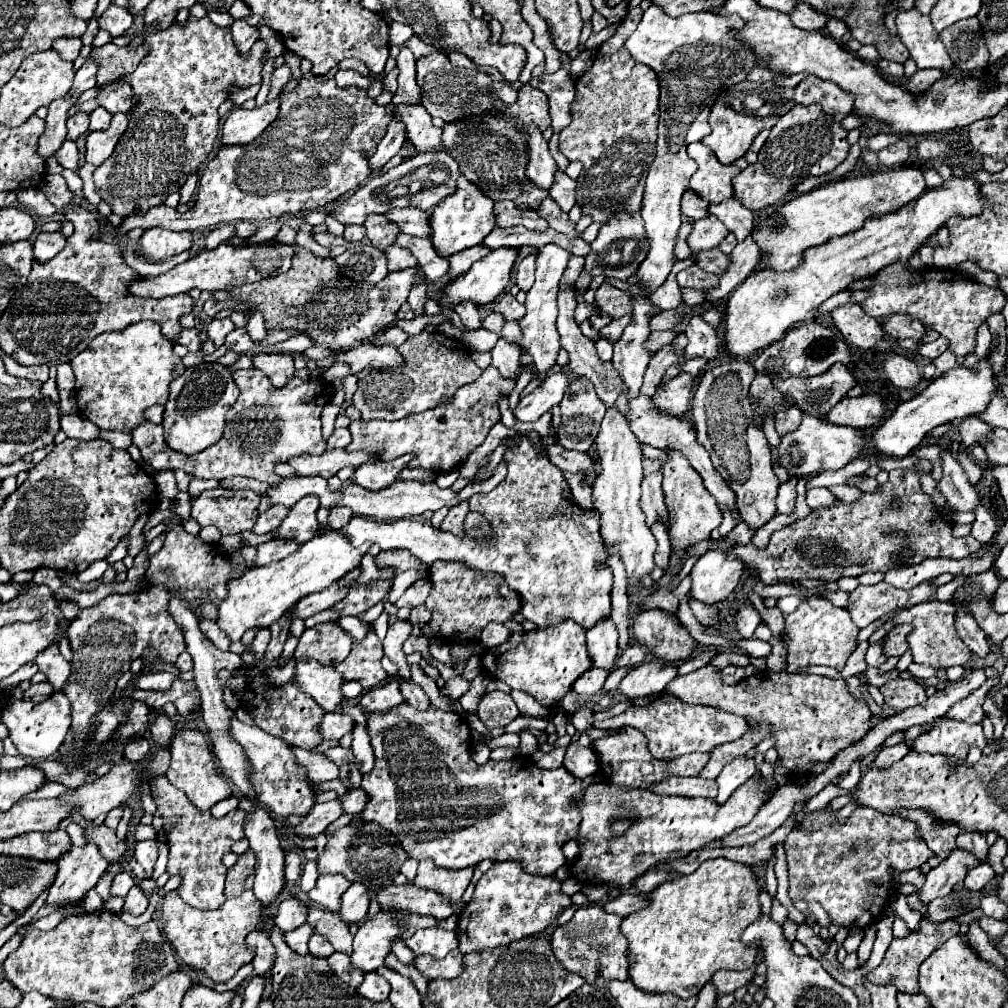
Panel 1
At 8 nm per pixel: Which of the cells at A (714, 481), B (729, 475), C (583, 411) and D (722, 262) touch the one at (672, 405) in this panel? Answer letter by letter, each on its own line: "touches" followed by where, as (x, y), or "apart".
A: touches (664, 411)
B: touches (692, 397)
C: apart
D: apart

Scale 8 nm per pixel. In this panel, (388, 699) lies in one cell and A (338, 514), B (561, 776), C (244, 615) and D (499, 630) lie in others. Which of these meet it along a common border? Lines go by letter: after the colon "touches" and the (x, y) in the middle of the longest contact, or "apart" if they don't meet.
A: apart
B: touches (388, 711)
C: apart
D: apart

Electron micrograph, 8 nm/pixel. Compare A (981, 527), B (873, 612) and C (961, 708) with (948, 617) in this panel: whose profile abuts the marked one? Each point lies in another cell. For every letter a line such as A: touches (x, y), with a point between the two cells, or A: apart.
A: apart
B: touches (918, 603)
C: apart

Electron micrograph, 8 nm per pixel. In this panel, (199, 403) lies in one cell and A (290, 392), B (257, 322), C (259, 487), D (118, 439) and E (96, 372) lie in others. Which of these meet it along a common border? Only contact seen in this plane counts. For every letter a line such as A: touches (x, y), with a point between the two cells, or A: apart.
A: touches (222, 429)
B: apart
C: apart
D: apart
E: touches (170, 385)

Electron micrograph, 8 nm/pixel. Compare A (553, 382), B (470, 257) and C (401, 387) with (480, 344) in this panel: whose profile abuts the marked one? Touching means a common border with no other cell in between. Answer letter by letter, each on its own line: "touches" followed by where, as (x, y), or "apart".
A: apart
B: apart
C: touches (463, 346)

